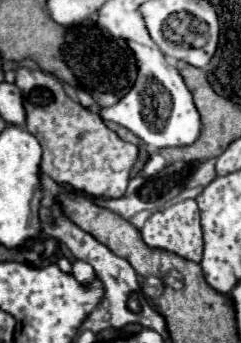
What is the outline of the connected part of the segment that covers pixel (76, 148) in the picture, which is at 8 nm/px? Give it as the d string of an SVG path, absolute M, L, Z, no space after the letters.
M18 68L16 86L22 92L26 110L24 128L42 146L40 172L48 174L62 186L86 192L94 198L122 198L128 188L138 148L112 132L96 112L90 112L82 104L70 100L54 76L40 70Z

